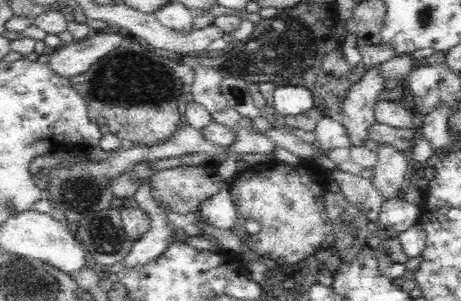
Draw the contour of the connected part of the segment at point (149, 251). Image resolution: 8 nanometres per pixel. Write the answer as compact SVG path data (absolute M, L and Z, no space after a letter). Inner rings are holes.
M150 177L141 181L142 184L140 184L134 200L138 203L139 208L150 216L150 230L132 245L130 252L123 258L124 268L152 262L170 246L170 243L177 241L166 213L153 198Z

